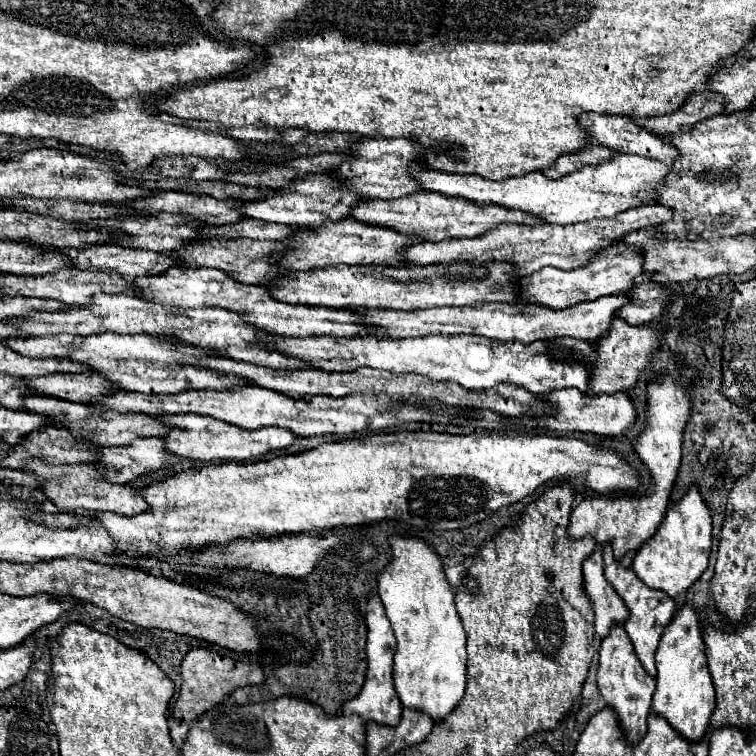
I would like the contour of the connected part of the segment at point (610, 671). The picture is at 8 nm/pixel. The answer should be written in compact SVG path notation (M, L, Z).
M619 623L611 627L609 635L601 641L597 683L599 683L599 691L605 703L615 709L627 741L629 743L641 741L647 733L647 715L651 711L651 697L653 697L657 681L651 675L647 675L643 665L639 665L639 659L631 647L631 641L627 639L623 625Z

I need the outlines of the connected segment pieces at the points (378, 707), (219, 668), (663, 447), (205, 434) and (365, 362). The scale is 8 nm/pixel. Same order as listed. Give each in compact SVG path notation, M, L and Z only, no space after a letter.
M369 595L367 597L367 663L369 663L367 675L365 675L365 683L363 683L359 695L353 697L351 701L343 703L345 715L357 713L365 721L375 721L375 723L391 725L391 727L395 727L399 723L403 705L399 703L397 691L393 687L393 675L391 675L393 655L395 655L395 637L391 635L391 625L387 623L383 603L377 595Z
M195 647L185 655L181 663L181 679L183 679L181 693L173 707L173 717L177 721L189 723L189 721L199 719L213 705L221 703L227 695L231 695L233 689L263 683L263 671L257 665L239 665L235 659L227 655L219 655L213 651L197 651Z
M681 367L681 379L673 379L667 373L655 375L655 379L647 381L647 427L639 437L633 441L633 451L639 455L639 459L649 467L651 471L651 487L647 495L643 497L615 497L607 498L600 495L583 499L573 511L571 511L571 525L569 535L571 537L585 537L591 533L599 545L611 543L615 559L621 559L629 549L639 549L659 527L659 523L665 517L671 487L675 483L679 463L681 463L681 443L683 443L683 429L689 421L693 401L687 393L687 387L695 383L697 375L689 367Z
M181 413L181 415L161 415L159 417L165 427L169 427L169 433L163 437L165 441L165 451L177 457L187 457L195 461L257 461L269 451L275 449L285 449L293 445L297 439L289 431L283 429L259 429L259 431L247 431L235 425L227 425L219 419L211 417L201 417L195 413Z
M375 335L355 337L279 337L265 339L267 347L287 357L297 357L313 369L327 373L351 373L359 367L383 369L393 375L417 373L433 381L457 381L467 389L489 389L499 383L511 383L527 389L533 395L543 395L553 389L575 387L587 391L589 361L595 357L591 341L579 339L547 339L531 345L523 343L491 343L479 335L427 335L415 339L379 339Z

